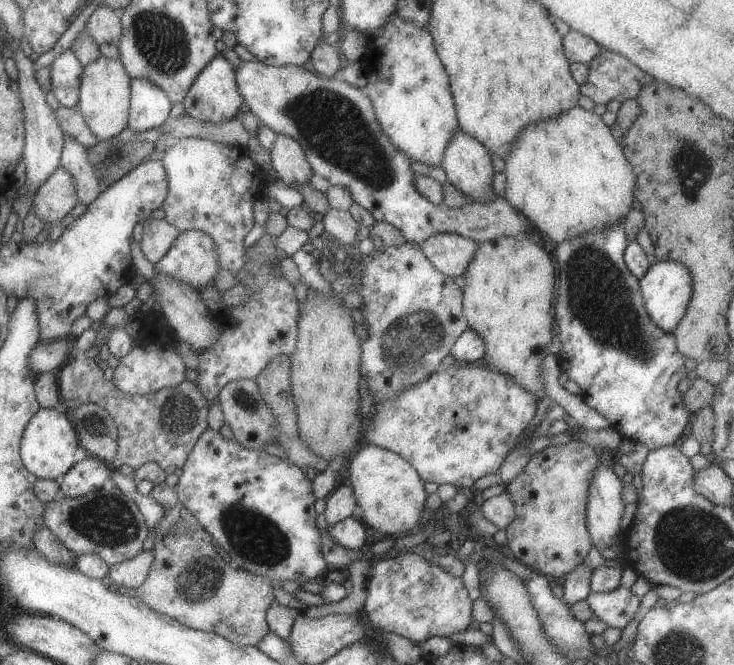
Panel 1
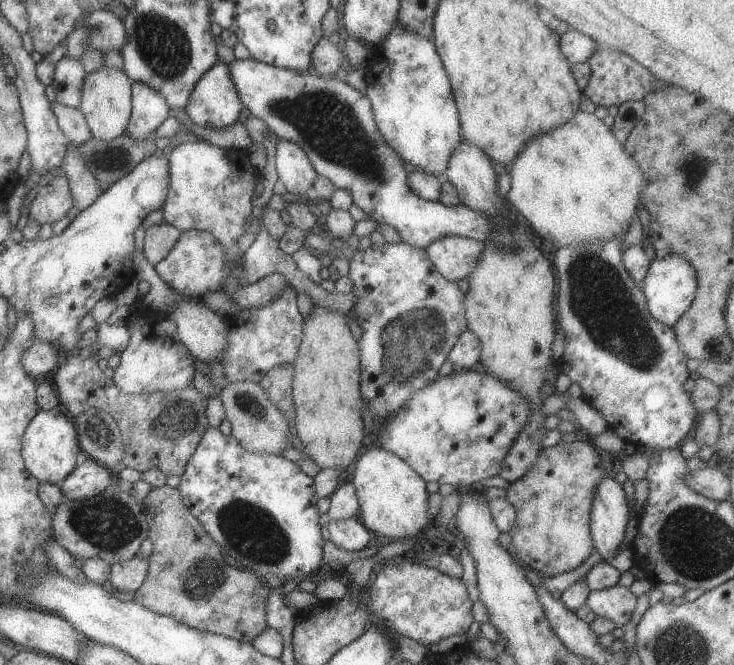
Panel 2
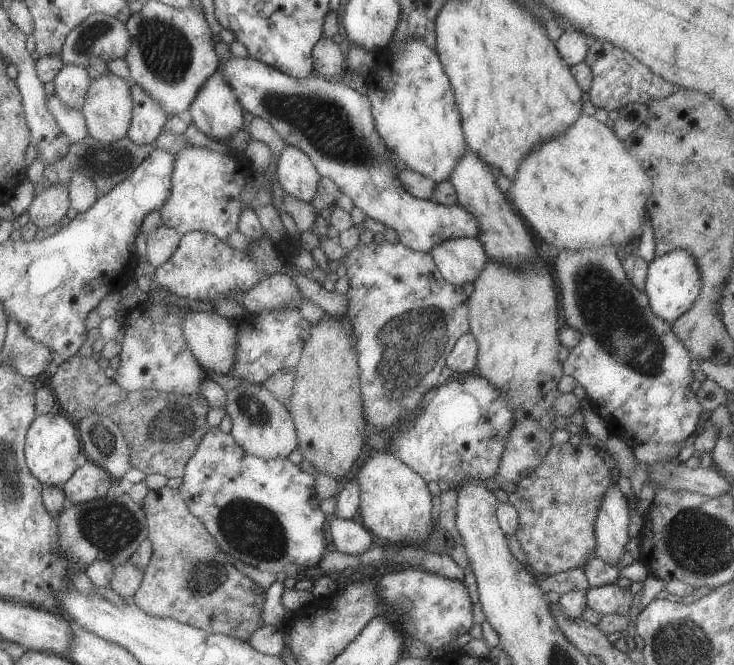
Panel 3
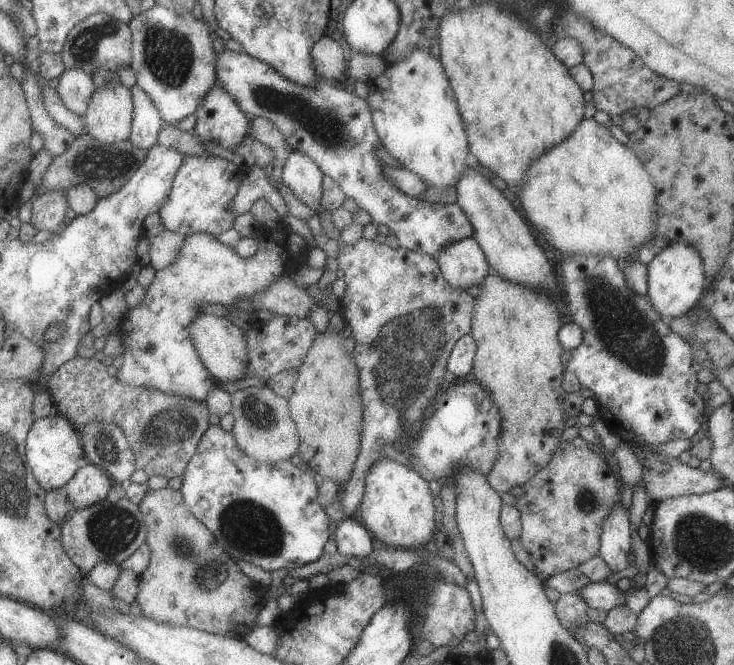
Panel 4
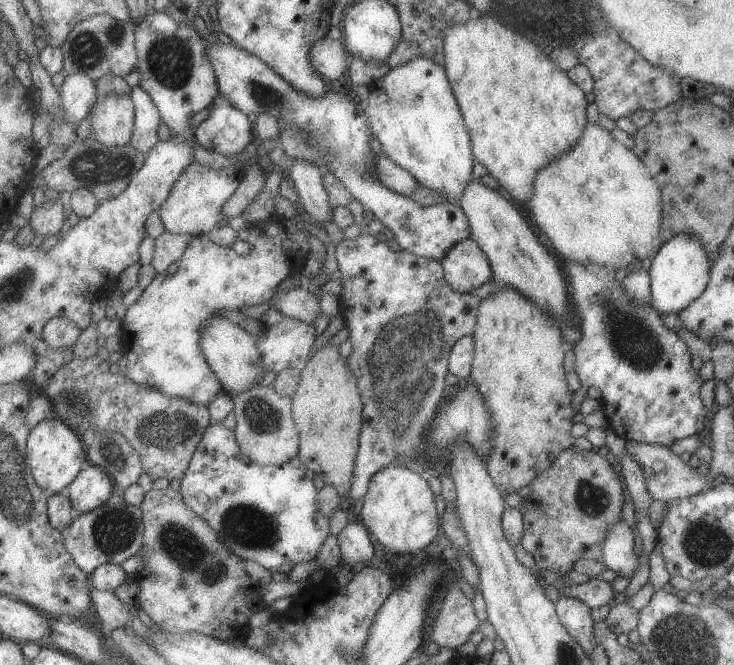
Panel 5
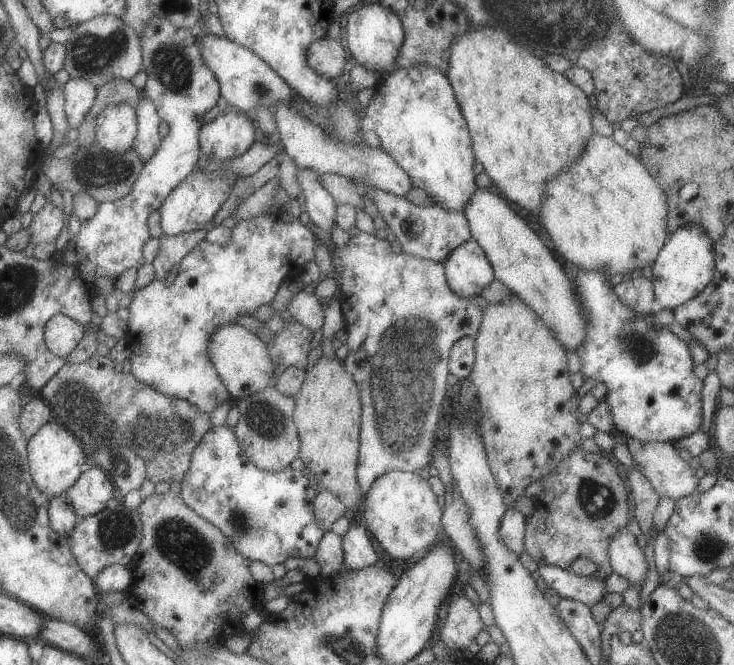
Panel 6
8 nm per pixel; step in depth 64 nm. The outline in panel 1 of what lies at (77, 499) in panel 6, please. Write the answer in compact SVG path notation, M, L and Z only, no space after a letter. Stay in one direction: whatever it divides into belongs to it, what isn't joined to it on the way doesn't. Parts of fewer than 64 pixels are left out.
M85 456L81 462L73 464L67 474L57 478L61 486L59 494L65 498L83 498L87 494L97 494L105 482L109 482L109 466L99 460Z

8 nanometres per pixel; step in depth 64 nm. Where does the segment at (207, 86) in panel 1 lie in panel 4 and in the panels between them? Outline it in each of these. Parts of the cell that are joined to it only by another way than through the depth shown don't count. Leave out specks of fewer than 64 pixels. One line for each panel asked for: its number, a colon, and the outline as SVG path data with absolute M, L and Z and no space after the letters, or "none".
2: M215 64L195 84L187 104L187 120L195 126L209 126L215 130L229 128L237 122L243 102L231 82L227 64Z
3: M217 68L217 72L201 86L199 94L195 96L187 116L191 118L191 124L197 128L197 132L203 132L207 138L215 140L215 142L227 142L231 140L239 130L247 128L247 124L243 122L243 106L239 104L239 100L235 98L233 88L221 78L221 72Z
4: M215 84L211 92L201 100L195 114L197 114L197 124L195 124L193 134L197 136L199 142L211 142L215 146L219 144L221 148L237 152L237 150L245 150L247 140L251 140L251 122L245 118L247 114L239 110L233 98L219 84Z

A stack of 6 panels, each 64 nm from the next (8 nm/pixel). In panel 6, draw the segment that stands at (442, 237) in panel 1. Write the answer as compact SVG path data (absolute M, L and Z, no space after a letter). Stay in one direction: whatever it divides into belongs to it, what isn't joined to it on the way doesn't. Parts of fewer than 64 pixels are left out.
M473 238L455 248L443 266L451 292L465 300L477 298L481 290L495 278L485 252Z

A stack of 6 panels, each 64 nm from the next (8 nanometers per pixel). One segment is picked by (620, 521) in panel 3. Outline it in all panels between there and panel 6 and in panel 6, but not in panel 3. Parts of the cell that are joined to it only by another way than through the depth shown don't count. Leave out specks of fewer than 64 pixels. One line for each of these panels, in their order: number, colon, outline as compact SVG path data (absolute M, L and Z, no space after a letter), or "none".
4: M613 506L613 512L603 522L601 532L601 546L599 546L599 558L605 560L611 572L625 570L633 566L629 562L627 554L631 552L631 526L629 526L629 512L621 506Z
5: M621 520L617 522L603 542L603 564L613 570L617 576L633 578L639 566L639 554L635 554L637 546L633 544L633 530Z
6: M623 530L613 536L609 546L609 562L613 572L623 576L631 588L643 588L647 574L647 560L643 548L637 546L635 536Z

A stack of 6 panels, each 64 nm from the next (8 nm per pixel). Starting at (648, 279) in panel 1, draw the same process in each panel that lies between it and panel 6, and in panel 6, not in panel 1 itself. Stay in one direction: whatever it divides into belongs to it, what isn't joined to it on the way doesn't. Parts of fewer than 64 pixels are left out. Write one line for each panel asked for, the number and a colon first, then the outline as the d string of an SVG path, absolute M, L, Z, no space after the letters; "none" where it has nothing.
2: M665 256L665 258L655 258L649 264L647 276L643 280L643 294L647 298L647 308L655 320L671 328L687 308L691 308L695 294L697 294L697 272L695 268L687 262L683 256Z
3: M671 250L665 252L665 256L655 256L649 262L647 278L645 278L645 294L649 298L649 306L655 316L659 316L663 322L673 324L679 316L683 316L689 308L693 308L695 300L701 292L701 272L697 268L697 262L687 250Z
4: M675 242L663 248L649 264L647 264L647 298L651 300L655 312L659 316L669 316L669 318L679 318L685 316L705 294L705 288L709 286L707 274L705 274L705 264L699 256L699 252L687 244L687 242Z
5: M685 232L673 236L671 240L663 242L657 254L651 258L651 306L663 314L679 314L683 308L693 304L709 284L711 278L711 258L699 240L699 236L687 236Z
6: M687 224L679 230L669 234L667 244L659 250L653 268L653 292L655 292L655 306L663 310L675 310L677 306L685 304L687 300L695 298L703 288L713 280L715 274L715 250L713 240L707 238L699 224Z

